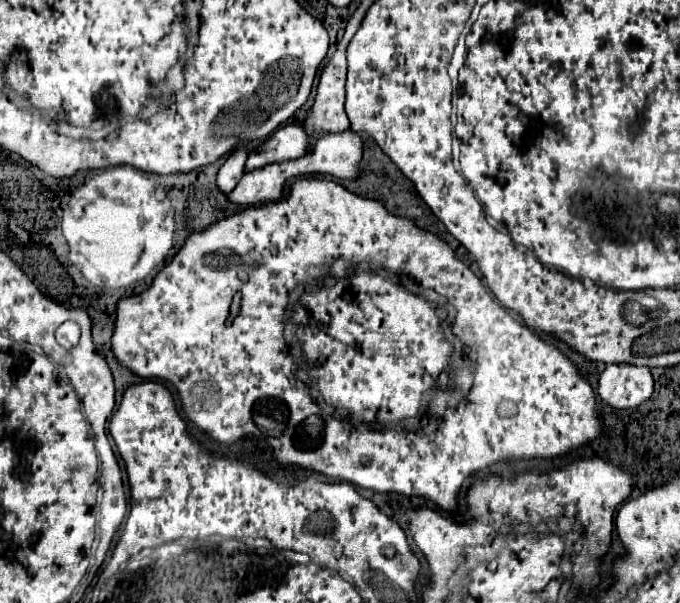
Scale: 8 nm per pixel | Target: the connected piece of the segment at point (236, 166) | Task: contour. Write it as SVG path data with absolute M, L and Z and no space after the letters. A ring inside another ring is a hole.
M240 146L238 150L234 150L234 152L228 156L228 160L226 160L224 166L220 168L218 180L216 180L216 184L218 184L218 188L220 188L222 192L228 194L228 192L232 192L232 190L236 188L238 180L240 180L242 174L244 174L246 160L248 160L248 150L246 150L244 146Z

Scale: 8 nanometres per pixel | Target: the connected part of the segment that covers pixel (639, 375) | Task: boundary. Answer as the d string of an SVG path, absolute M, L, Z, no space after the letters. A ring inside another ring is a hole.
M606 364L600 374L598 396L614 408L635 408L651 397L654 383L646 366Z

